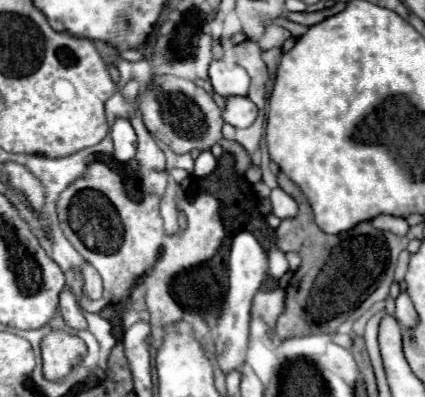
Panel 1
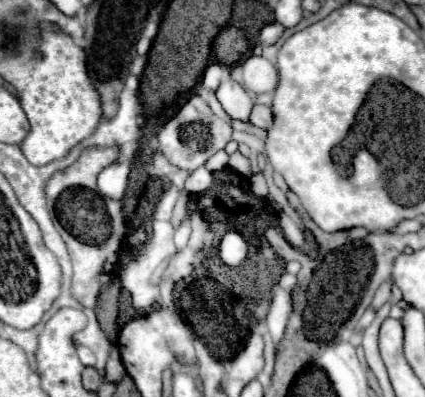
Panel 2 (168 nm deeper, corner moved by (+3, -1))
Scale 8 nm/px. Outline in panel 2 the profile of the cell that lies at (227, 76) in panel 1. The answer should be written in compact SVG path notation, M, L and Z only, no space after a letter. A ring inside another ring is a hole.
M233 79L221 83L221 87L217 91L217 99L221 101L223 109L233 119L249 123L249 115L251 115L251 109L253 109L253 99L249 97L249 93L239 83L235 83Z

